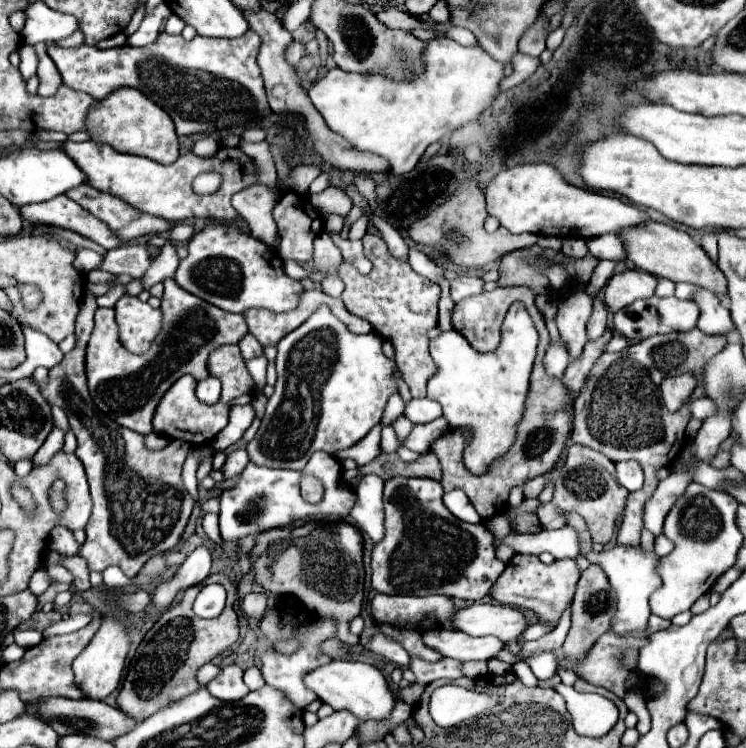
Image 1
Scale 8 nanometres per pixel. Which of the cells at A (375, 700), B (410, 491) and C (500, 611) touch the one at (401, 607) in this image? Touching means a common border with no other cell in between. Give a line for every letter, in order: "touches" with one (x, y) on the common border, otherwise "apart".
A: apart
B: touches (414, 595)
C: touches (450, 616)

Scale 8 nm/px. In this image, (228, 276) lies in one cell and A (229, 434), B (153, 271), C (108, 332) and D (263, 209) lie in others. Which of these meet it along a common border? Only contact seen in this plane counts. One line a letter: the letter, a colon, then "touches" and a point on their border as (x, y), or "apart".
A: apart
B: touches (176, 268)
C: touches (203, 299)
D: touches (262, 240)

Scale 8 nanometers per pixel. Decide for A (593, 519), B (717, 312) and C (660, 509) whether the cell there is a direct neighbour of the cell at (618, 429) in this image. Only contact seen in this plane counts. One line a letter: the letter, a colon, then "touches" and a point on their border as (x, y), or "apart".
A: touches (589, 447)
B: touches (711, 335)
C: touches (646, 504)

